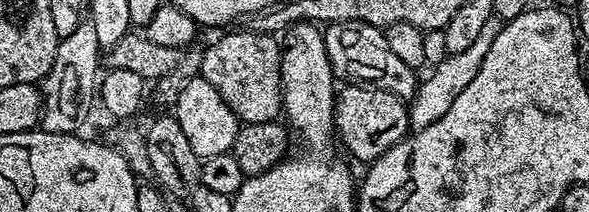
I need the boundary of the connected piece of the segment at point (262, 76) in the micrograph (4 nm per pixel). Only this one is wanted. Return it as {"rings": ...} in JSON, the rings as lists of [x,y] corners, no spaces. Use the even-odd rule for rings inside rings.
{"rings":[[[244,31],[245,33],[229,33],[226,37],[221,37],[205,54],[201,57],[200,76],[207,79],[207,83],[211,83],[211,87],[215,87],[215,91],[219,91],[219,95],[223,99],[223,103],[227,103],[227,107],[233,109],[233,113],[237,116],[238,122],[250,125],[251,123],[267,123],[268,121],[277,121],[283,113],[283,94],[281,92],[281,45],[278,38],[272,33],[255,33],[252,31]]]}

